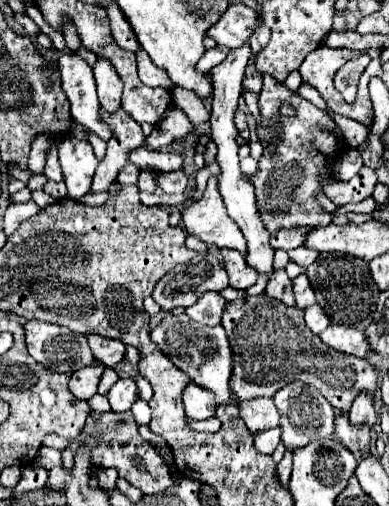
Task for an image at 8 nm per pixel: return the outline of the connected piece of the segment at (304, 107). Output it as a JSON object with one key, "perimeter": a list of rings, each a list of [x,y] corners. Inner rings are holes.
{"perimeter":[[[263,76],[259,112],[261,122],[257,124],[257,136],[265,150],[259,158],[259,170],[245,178],[255,186],[257,208],[261,212],[265,228],[275,234],[283,228],[329,226],[331,214],[323,210],[315,196],[323,192],[321,180],[333,180],[335,160],[343,152],[341,128],[335,124],[335,120],[325,118],[325,112],[321,112],[317,106],[285,88],[283,82],[273,80],[273,76]],[[279,104],[293,106],[295,114],[281,116]],[[275,126],[279,126],[281,130],[275,130]],[[267,146],[273,146],[275,152],[269,152]]]}

